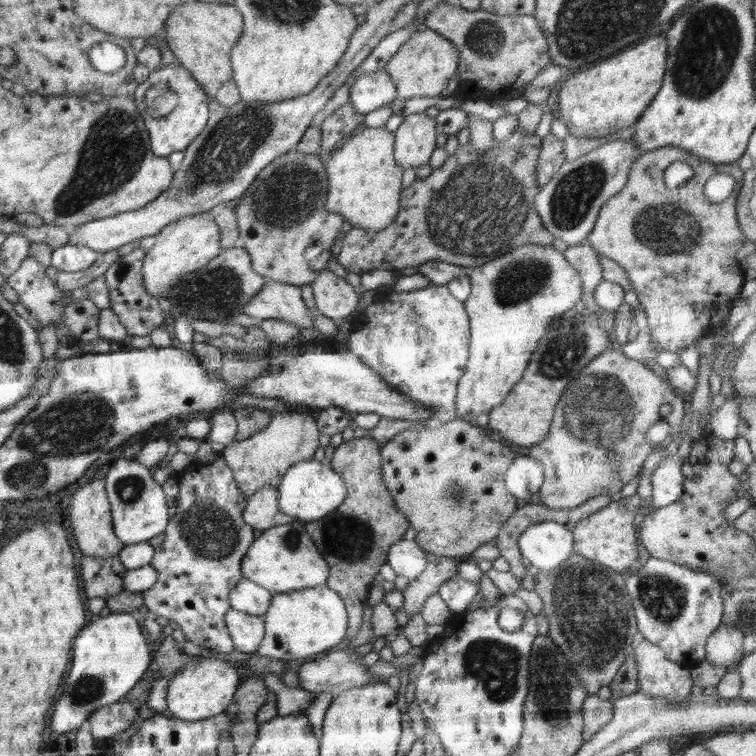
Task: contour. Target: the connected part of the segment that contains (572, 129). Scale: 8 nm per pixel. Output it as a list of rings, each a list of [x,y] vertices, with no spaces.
[[[652,36],[644,40],[642,44],[636,44],[620,56],[612,56],[600,64],[594,64],[582,72],[578,72],[574,78],[567,75],[559,84],[560,93],[558,106],[560,107],[560,120],[568,127],[569,134],[574,137],[586,139],[608,139],[623,128],[634,125],[640,116],[646,111],[652,99],[657,95],[663,83],[666,64],[666,36]]]

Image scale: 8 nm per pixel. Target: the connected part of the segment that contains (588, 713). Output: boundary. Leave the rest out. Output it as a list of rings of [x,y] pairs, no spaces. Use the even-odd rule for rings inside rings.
[[[588,695],[583,702],[583,730],[581,736],[586,742],[606,726],[613,717],[613,702],[597,695]]]

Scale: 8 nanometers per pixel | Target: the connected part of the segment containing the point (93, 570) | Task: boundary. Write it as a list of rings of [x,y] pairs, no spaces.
[[[83,554],[80,564],[84,594],[88,598],[106,599],[122,591],[127,568],[118,556],[95,557]]]

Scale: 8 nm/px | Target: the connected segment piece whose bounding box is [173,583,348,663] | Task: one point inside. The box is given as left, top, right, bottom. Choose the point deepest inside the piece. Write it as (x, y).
(298, 624)

